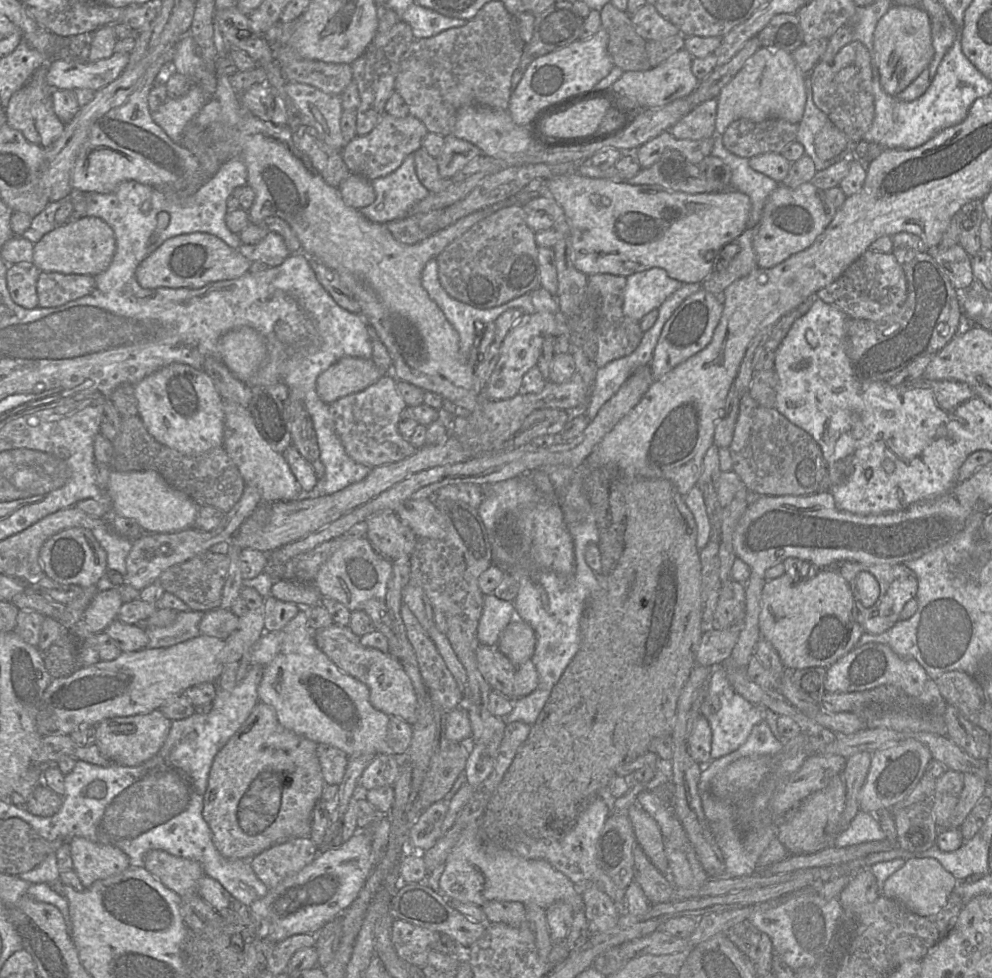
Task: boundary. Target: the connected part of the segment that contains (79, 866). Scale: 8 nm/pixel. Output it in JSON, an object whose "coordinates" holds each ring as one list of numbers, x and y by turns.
{"coordinates":[[73,837,68,842,73,870,84,888,130,867,128,855,116,847,97,844,83,837]]}

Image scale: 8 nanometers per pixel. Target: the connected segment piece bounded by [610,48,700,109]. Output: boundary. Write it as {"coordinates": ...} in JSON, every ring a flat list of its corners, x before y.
{"coordinates":[[683,48,649,70,623,72,610,88,616,96,627,97,643,109,665,106,688,96,699,84,700,81,694,76,691,69,693,59,693,56]]}

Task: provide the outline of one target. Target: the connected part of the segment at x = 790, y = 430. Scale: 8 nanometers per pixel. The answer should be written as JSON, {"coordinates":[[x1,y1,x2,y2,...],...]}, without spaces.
{"coordinates":[[746,393,740,398,733,440,728,449,732,459,732,471,739,476,751,493,759,495,808,496,817,493,827,472,827,462,815,439,791,423,776,408,759,405,750,393]]}

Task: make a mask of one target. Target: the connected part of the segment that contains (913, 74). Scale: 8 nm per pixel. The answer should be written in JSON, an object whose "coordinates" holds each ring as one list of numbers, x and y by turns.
{"coordinates":[[892,6,878,21,873,35,880,84,892,98,907,88,928,68,934,56,932,27,929,15,921,7]]}

